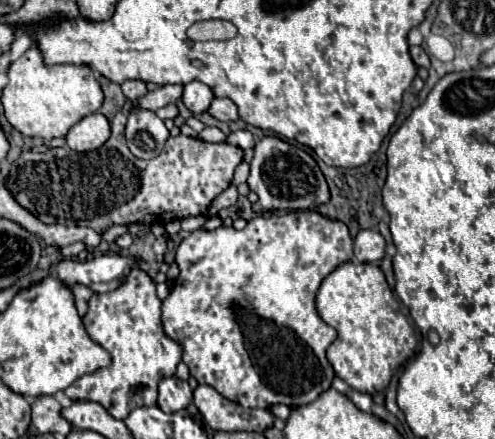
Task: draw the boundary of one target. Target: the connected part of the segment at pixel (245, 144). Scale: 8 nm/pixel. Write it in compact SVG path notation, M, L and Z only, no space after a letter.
M234 131L228 135L228 143L242 147L242 149L252 149L254 147L254 137L250 131Z

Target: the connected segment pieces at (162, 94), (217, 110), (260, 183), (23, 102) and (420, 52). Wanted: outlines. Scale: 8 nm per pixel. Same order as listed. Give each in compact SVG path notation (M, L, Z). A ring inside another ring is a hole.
M162 85L156 91L150 91L144 99L140 99L138 107L156 111L168 103L176 103L178 99L182 99L182 85Z
M214 99L212 105L210 105L210 109L208 109L208 113L212 117L220 119L220 121L226 121L226 123L238 119L238 107L230 99Z
M264 137L254 147L254 157L250 163L248 177L250 191L258 195L258 207L272 211L298 211L298 209L316 209L330 199L326 179L314 161L314 157L298 145L282 141L280 137Z
M30 47L8 67L8 85L2 91L2 105L10 125L24 137L54 139L66 137L72 125L102 107L102 89L94 71L86 65L44 65L36 47Z
M410 47L410 57L416 67L426 67L426 69L430 67L430 59L422 47Z

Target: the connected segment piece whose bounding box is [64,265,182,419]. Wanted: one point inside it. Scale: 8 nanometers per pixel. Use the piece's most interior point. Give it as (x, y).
(127, 320)

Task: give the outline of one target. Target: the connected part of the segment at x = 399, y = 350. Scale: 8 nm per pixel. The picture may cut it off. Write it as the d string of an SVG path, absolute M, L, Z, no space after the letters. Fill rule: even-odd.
M348 261L334 269L320 285L316 309L320 317L338 331L338 339L328 347L328 361L336 375L354 391L368 395L386 391L396 369L416 351L418 339L414 325L376 263Z

